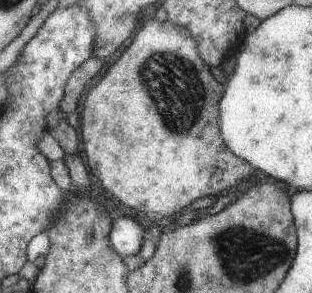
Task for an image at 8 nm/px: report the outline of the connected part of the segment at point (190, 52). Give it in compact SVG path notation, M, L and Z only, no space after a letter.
M150 19L143 24L134 42L87 95L84 110L81 114L81 124L83 125L82 137L84 138L84 149L91 171L98 178L99 183L103 185L104 189L112 193L112 197L119 204L146 213L155 211L164 217L176 217L181 211L185 211L185 209L195 203L197 199L209 197L209 195L218 196L221 195L223 191L227 193L231 187L236 187L243 183L243 180L253 178L257 168L250 161L241 159L241 156L233 153L233 150L224 138L221 101L225 99L225 92L225 85L213 75L213 69L211 69L211 66L204 60L204 56L201 55L199 41L193 37L193 33L191 33L187 27L177 25L177 23L173 23L170 19L166 21Z

